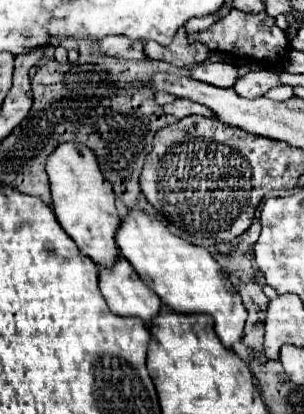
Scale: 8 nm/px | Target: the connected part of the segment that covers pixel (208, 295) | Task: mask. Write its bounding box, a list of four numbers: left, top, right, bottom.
[116,210,246,346]

